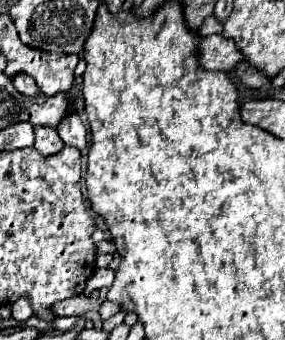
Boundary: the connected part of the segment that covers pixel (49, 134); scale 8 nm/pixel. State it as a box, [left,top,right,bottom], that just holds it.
[35,127,63,155]

